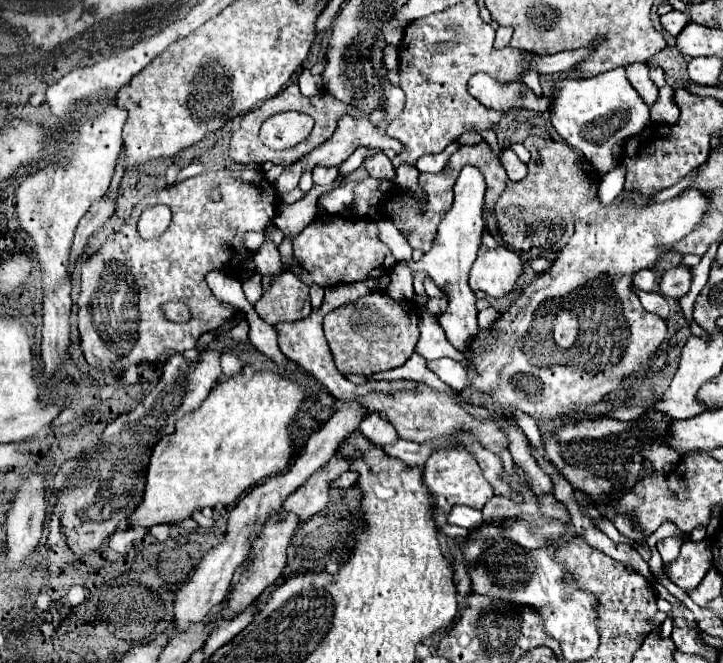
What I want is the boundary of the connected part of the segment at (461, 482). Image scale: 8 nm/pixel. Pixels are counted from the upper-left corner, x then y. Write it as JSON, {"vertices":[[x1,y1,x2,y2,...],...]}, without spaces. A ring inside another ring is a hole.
{"vertices":[[449,448,449,450,437,450,433,452,423,468,423,484,429,488,433,496,433,510,435,514,447,516,453,506,463,504,475,510,481,510,485,502,493,496,493,488,489,482,485,482,481,468,471,458,471,454,463,448]]}

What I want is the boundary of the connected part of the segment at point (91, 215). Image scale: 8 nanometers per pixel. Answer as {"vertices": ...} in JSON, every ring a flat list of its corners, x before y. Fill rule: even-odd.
{"vertices":[[99,198,97,202,93,202,93,206,89,208,89,212,81,218,77,230,75,230,75,238,73,238,73,244,71,244,71,254,69,254,69,274,73,272,79,256,83,254,85,246,87,246,87,240,93,232,97,232,107,220,109,216,113,214,113,202,107,200,107,198]]}

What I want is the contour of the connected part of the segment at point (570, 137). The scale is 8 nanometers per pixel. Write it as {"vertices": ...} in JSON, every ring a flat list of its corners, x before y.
{"vertices":[[623,68,609,70,591,78,555,78,553,106,549,108,549,112,551,124,559,132,559,136,569,146,583,152,583,156,601,174,607,174,613,168,613,144,625,140,627,136,639,134,643,130,643,122,649,122,649,108,625,78]]}

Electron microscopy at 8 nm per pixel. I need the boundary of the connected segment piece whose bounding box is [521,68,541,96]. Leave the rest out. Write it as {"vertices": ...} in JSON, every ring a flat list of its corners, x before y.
{"vertices":[[527,68,523,74,521,74,521,80,537,94,541,96,541,88,539,88,539,74,535,74,535,68]]}

